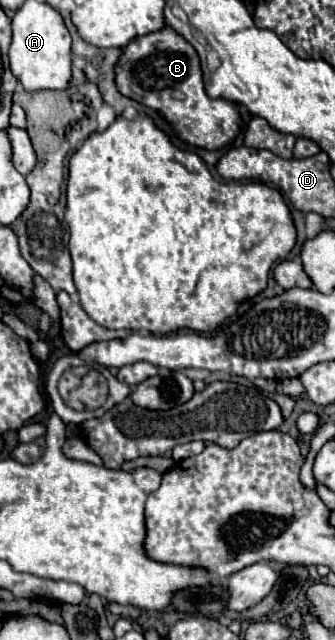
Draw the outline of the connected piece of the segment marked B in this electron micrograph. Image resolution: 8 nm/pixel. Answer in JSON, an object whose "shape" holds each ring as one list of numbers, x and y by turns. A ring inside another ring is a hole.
{"shape":[[169,27,129,41,115,65,115,83,121,95,155,109,183,143,215,151,229,145,239,133,239,107,227,99,207,97,197,51]]}

